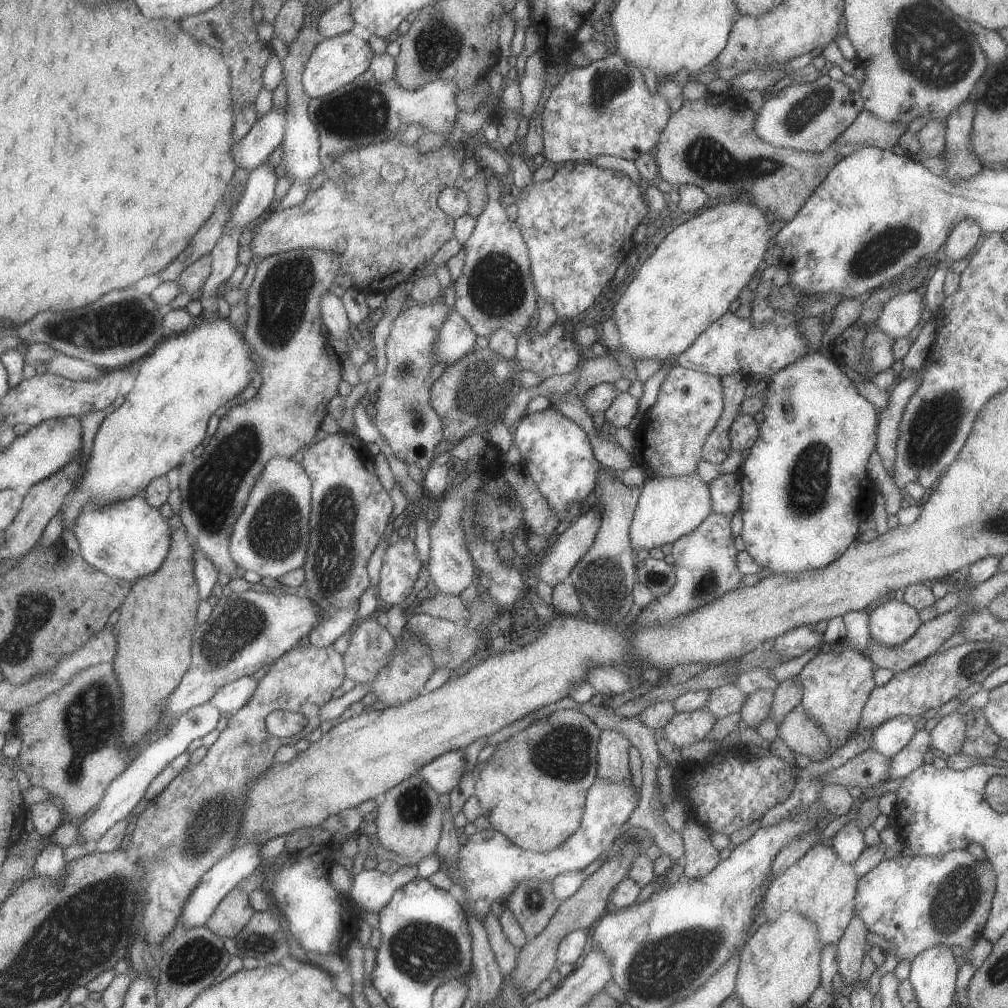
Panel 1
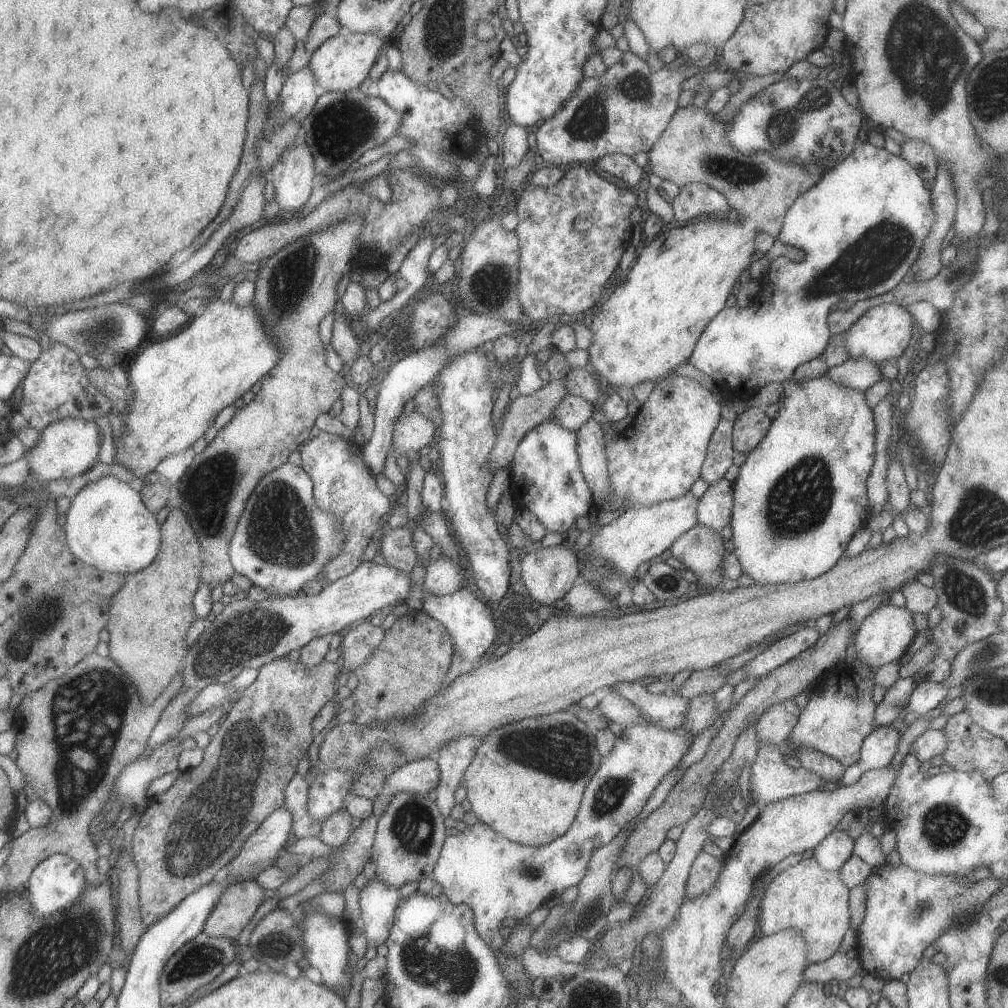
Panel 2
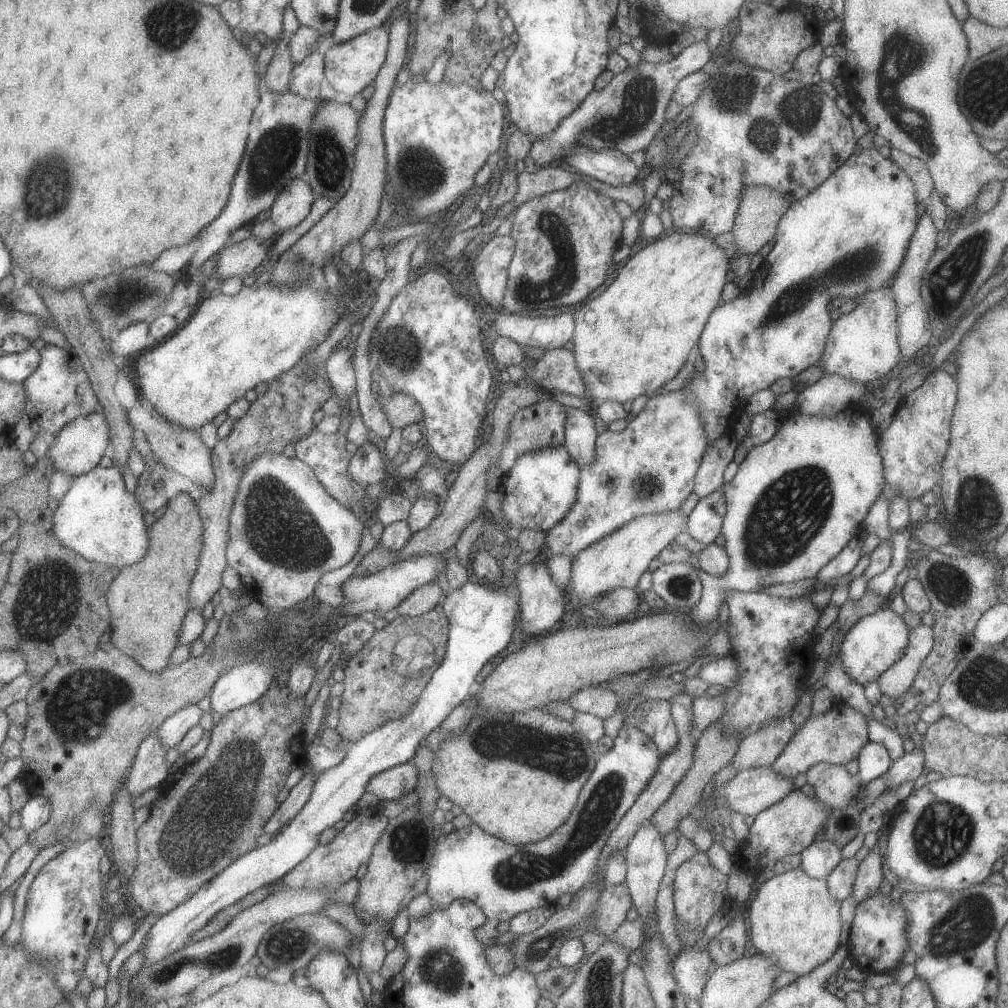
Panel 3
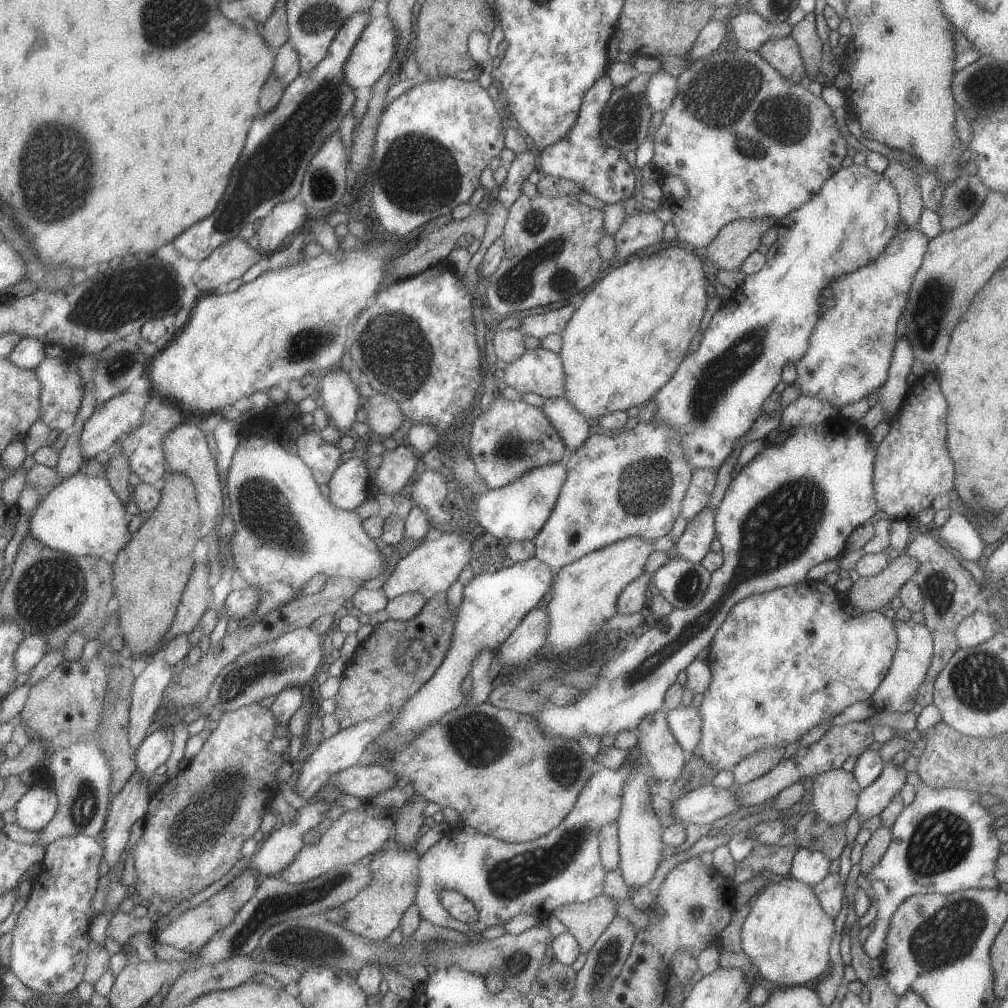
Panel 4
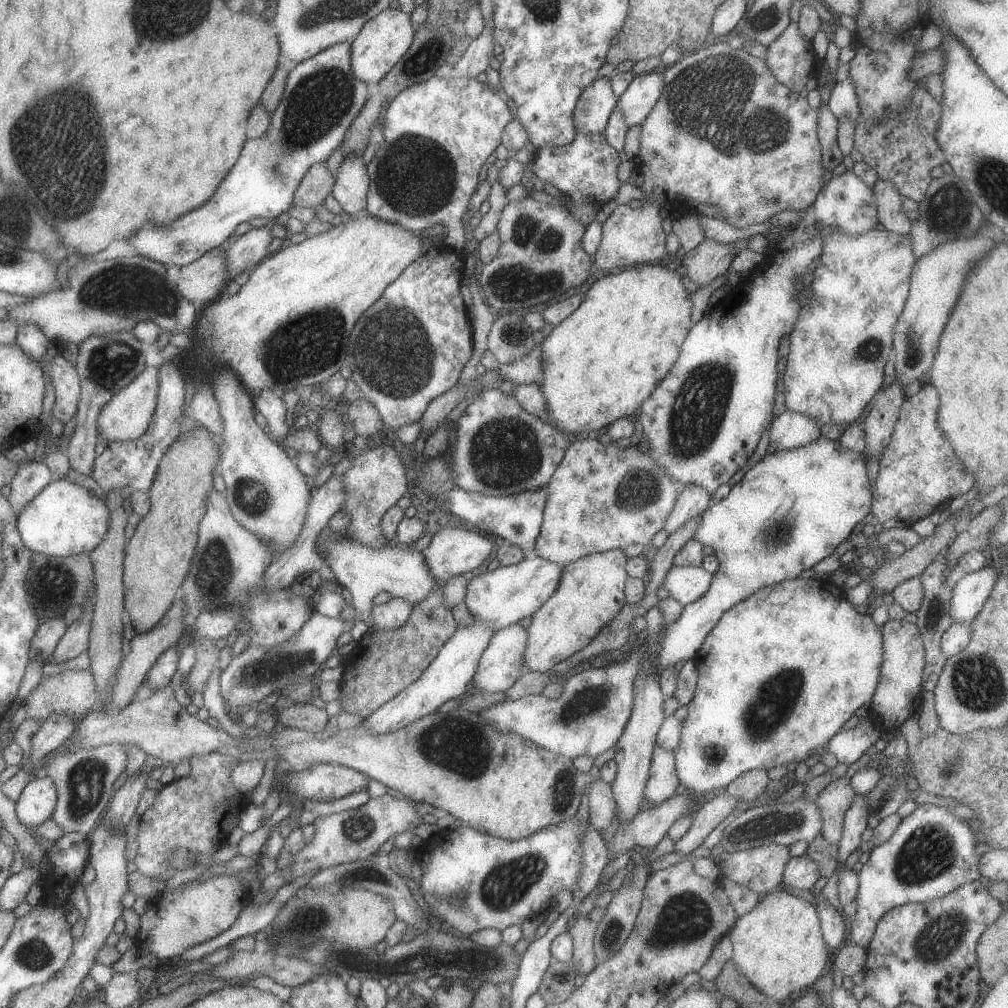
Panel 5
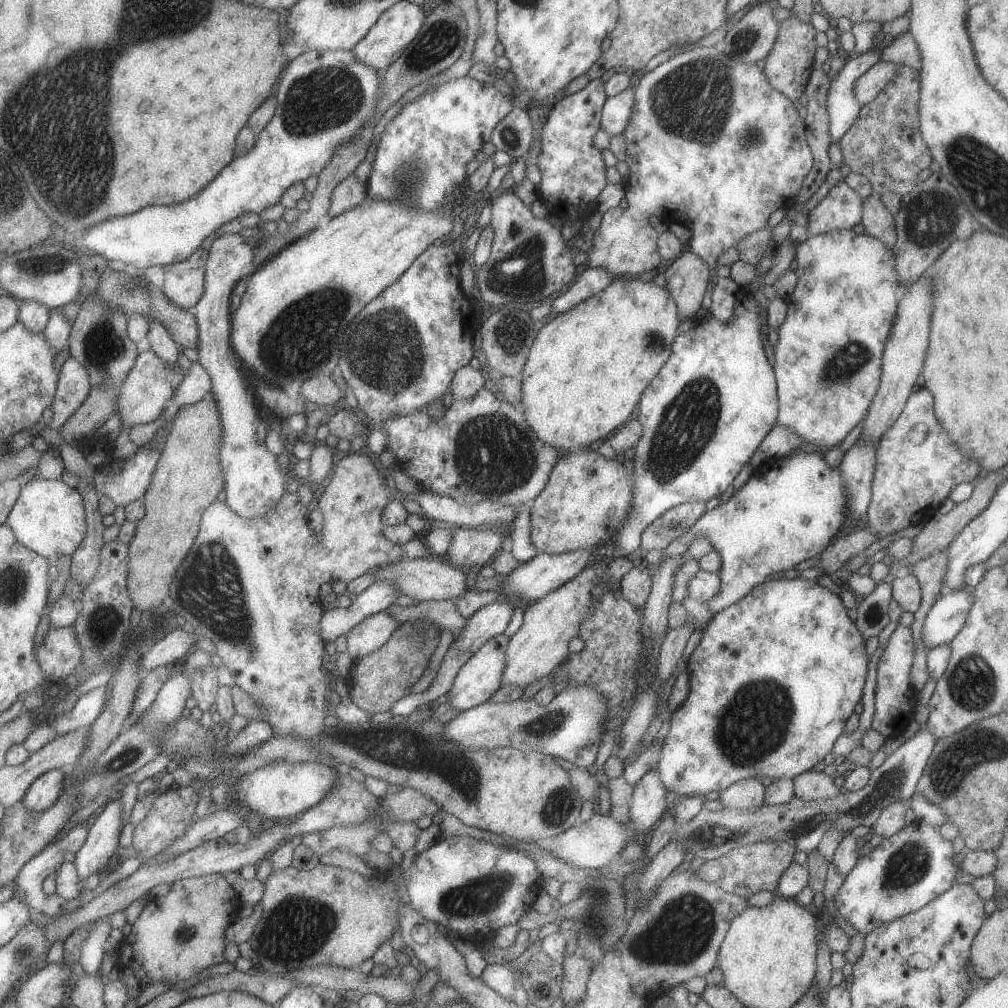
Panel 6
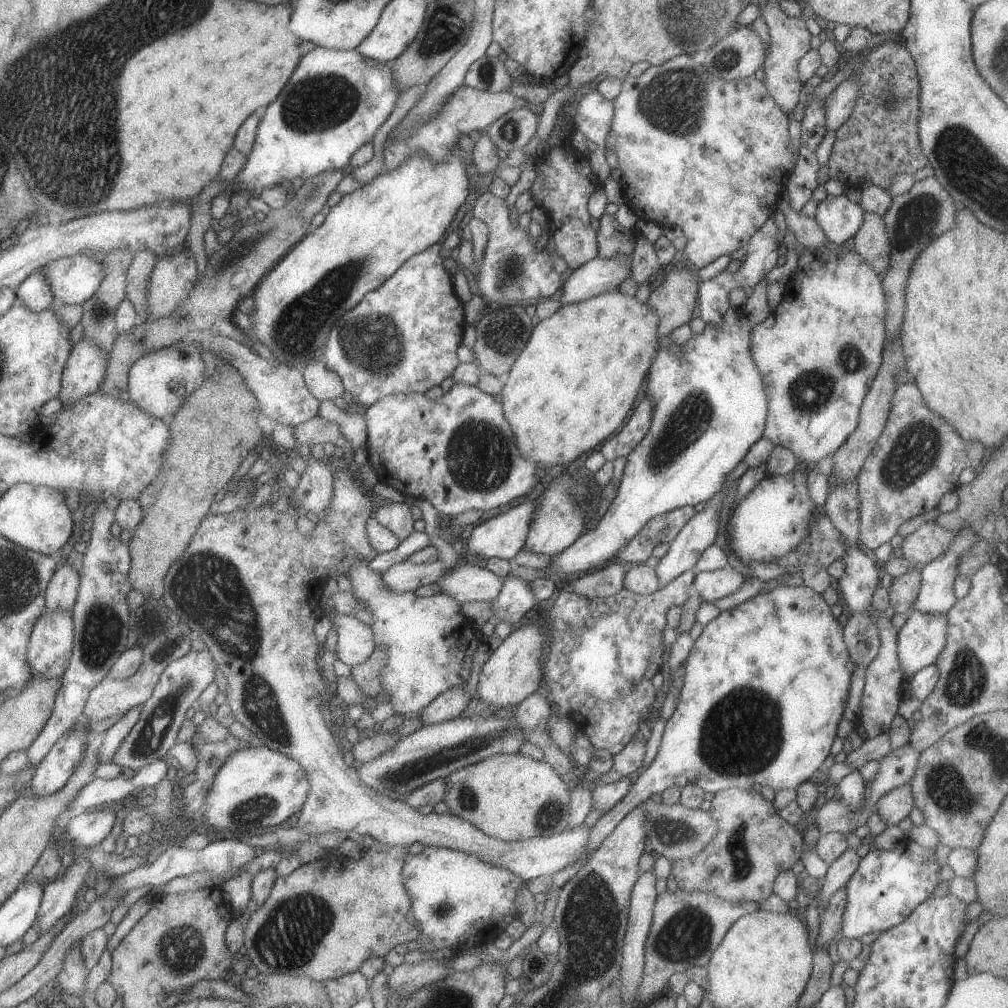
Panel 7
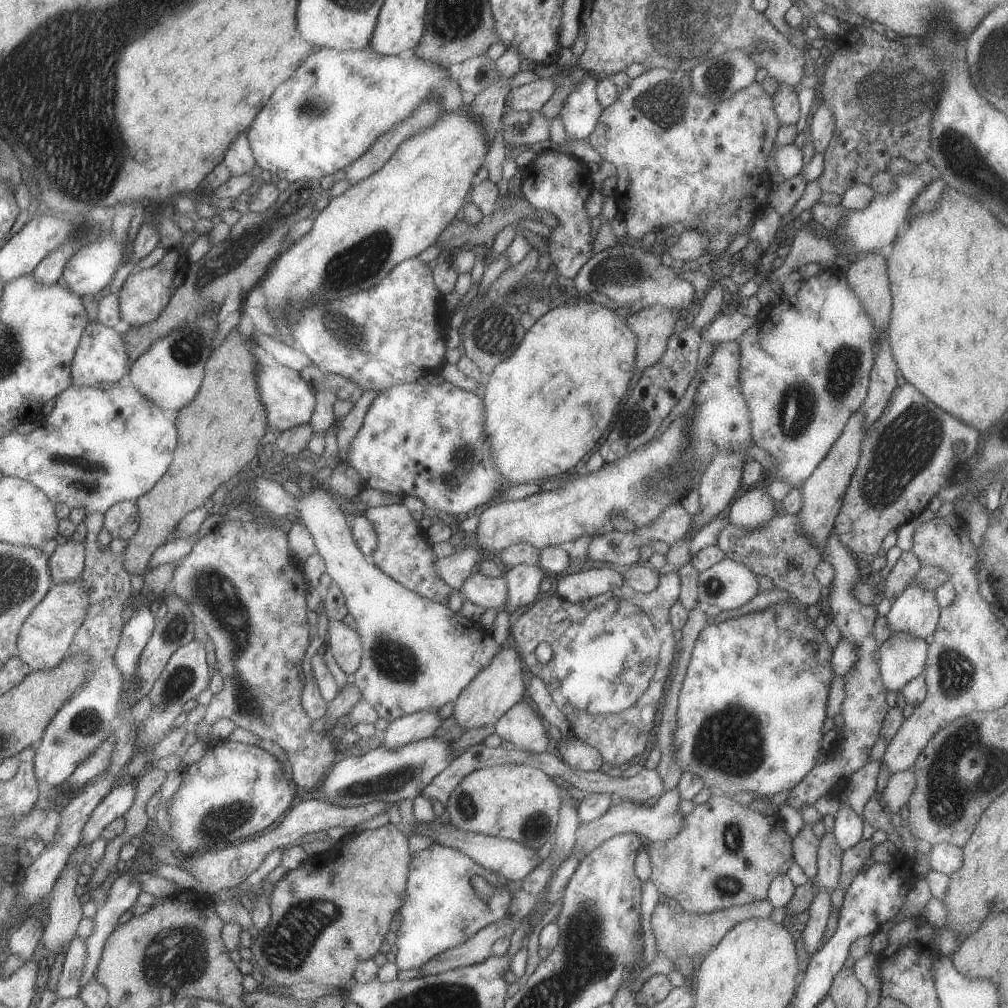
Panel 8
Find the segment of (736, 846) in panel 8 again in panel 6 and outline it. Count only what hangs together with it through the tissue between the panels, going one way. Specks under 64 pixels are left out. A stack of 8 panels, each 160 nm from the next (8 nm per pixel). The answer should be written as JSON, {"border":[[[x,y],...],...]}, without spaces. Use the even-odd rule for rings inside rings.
{"border":[[[756,777],[742,779],[721,792],[720,800],[728,809],[748,810],[763,805],[765,786]],[[768,841],[738,847],[717,859],[708,859],[695,876],[719,886],[723,891],[747,899],[760,891],[776,893],[782,873],[794,861],[797,848],[787,842]]]}

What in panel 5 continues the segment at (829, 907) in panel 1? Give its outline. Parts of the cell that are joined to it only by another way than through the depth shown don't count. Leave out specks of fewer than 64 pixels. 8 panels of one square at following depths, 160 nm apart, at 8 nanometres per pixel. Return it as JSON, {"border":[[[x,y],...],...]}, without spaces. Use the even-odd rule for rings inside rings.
{"border":[[[783,887],[763,896],[752,910],[738,918],[729,935],[733,946],[732,960],[735,965],[756,989],[777,1003],[789,1003],[790,994],[800,992],[808,986],[812,987],[814,981],[822,974],[830,956],[830,948],[822,934],[817,908],[808,900],[795,896],[792,891]]]}

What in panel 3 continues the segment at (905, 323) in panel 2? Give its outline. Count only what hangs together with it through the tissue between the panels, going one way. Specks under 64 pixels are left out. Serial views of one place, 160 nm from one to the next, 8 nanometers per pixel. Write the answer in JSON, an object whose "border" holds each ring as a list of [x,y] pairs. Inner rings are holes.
{"border":[[[891,284],[881,289],[866,291],[856,299],[859,300],[859,304],[855,310],[833,321],[820,361],[824,367],[824,374],[840,375],[862,382],[869,388],[872,380],[886,380],[900,365],[897,302],[891,292]]]}

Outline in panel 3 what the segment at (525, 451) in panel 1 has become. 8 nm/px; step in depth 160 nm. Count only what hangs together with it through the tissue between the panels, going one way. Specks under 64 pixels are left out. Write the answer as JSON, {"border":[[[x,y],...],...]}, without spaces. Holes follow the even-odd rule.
{"border":[[[552,445],[520,453],[514,466],[503,476],[499,487],[502,510],[513,534],[522,529],[547,533],[570,512],[577,499],[581,468],[564,445]]]}

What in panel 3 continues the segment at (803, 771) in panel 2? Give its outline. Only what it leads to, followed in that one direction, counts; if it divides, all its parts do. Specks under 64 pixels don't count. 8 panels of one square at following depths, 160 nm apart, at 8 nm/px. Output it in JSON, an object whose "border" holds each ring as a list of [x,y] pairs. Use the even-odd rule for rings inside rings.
{"border":[[[771,766],[754,767],[738,772],[730,782],[714,788],[712,792],[715,799],[722,799],[731,808],[731,812],[755,817],[788,796],[795,789],[793,780],[778,774]]]}

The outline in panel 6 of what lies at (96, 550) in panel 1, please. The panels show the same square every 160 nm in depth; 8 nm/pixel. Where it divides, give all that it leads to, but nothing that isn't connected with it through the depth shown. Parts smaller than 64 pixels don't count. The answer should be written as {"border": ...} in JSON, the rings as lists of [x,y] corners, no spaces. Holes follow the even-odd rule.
{"border":[[[63,478],[27,482],[7,522],[16,531],[22,544],[51,560],[74,556],[89,537],[85,494],[78,487],[70,486]]]}

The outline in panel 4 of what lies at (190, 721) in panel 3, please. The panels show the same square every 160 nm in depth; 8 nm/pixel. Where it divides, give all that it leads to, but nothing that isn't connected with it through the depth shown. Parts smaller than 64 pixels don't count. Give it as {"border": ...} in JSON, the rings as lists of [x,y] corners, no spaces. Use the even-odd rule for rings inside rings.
{"border":[[[157,728],[137,751],[138,772],[146,782],[156,775],[156,770],[166,764],[174,754],[174,730],[172,728]]]}

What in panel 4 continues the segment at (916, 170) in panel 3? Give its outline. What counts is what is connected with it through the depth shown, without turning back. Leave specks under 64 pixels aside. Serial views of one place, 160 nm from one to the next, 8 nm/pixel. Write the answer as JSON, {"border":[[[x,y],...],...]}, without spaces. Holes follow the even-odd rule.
{"border":[[[892,161],[883,176],[886,180],[890,180],[896,188],[896,194],[900,200],[900,206],[898,206],[900,208],[900,222],[910,226],[910,228],[917,228],[920,214],[925,206],[922,202],[916,174],[908,166]]]}

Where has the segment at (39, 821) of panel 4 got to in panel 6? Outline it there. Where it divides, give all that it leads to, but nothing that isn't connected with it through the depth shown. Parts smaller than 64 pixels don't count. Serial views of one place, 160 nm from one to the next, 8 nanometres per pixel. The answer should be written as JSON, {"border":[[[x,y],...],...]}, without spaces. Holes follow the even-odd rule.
{"border":[[[56,769],[41,776],[26,793],[24,804],[35,813],[45,813],[64,796],[67,774],[63,769]]]}

